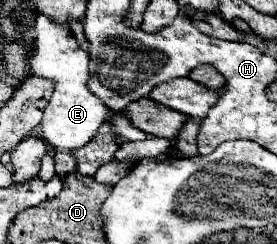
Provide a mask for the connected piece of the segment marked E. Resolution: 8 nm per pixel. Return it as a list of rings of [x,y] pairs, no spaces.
[[[38,16],[34,22],[34,40],[28,48],[26,60],[30,64],[28,78],[46,78],[54,82],[54,94],[44,110],[40,132],[46,142],[50,142],[58,152],[78,150],[88,144],[104,122],[104,112],[108,110],[104,102],[88,88],[90,82],[90,56],[78,46],[68,26],[56,24],[46,16]]]

